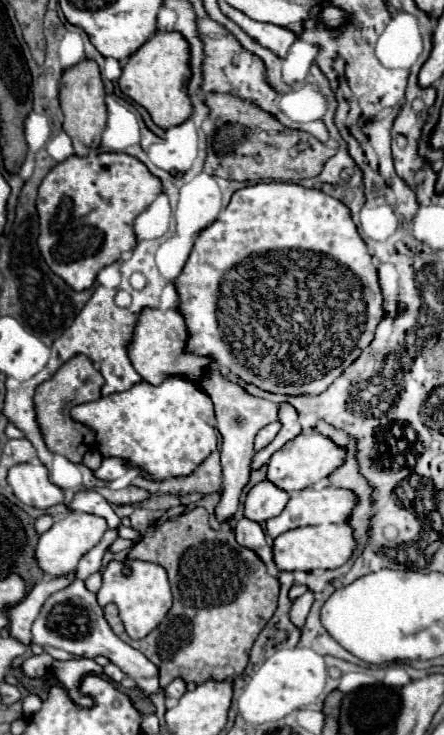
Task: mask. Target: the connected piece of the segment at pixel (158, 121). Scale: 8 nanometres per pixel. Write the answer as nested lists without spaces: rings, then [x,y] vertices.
[[[168,32],[154,34],[124,62],[118,86],[126,98],[148,110],[150,118],[158,128],[168,130],[192,116],[192,104],[186,94],[188,78],[190,78],[188,44],[178,32]]]

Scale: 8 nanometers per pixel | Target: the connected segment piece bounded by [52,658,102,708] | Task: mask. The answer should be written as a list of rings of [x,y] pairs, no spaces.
[[[80,658],[80,660],[68,660],[68,662],[54,662],[52,668],[54,668],[54,674],[56,674],[58,682],[68,690],[70,698],[78,706],[90,708],[94,704],[94,700],[90,696],[80,692],[80,684],[82,684],[82,678],[86,674],[98,674],[98,676],[102,676],[102,666],[98,666],[94,660]]]

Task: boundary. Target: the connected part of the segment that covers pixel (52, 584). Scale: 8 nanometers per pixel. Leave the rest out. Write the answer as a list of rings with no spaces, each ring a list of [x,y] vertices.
[[[68,574],[68,576],[62,576],[62,578],[46,578],[42,582],[38,582],[32,592],[22,600],[18,602],[16,606],[12,606],[8,610],[8,616],[10,616],[10,634],[16,638],[16,640],[22,640],[22,644],[30,644],[30,626],[32,622],[36,620],[42,604],[46,602],[46,598],[62,588],[66,588],[70,582],[74,580],[74,574]]]

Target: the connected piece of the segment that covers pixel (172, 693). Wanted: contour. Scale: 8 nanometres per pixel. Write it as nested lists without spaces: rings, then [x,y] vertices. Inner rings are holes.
[[[180,678],[172,680],[172,682],[164,688],[164,696],[166,696],[166,698],[180,698],[184,692],[186,692],[186,682],[180,680]]]

